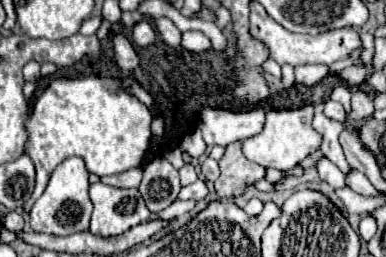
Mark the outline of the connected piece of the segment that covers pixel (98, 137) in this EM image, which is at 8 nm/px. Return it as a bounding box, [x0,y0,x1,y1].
[24,79,150,213]

